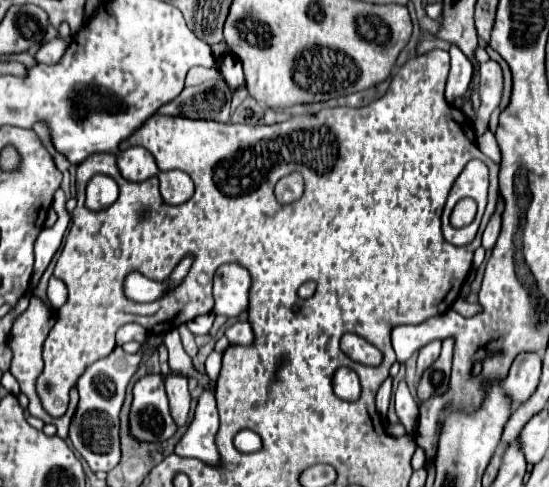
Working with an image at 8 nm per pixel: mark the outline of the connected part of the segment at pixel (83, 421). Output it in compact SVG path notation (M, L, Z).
M151 335L142 344L140 351L135 355L125 353L121 347L115 347L111 355L95 361L85 369L85 373L77 381L79 389L79 405L71 421L69 439L73 443L73 449L89 463L89 467L97 471L111 471L121 461L121 441L119 441L119 413L125 401L125 389L137 371L137 365L145 353L152 347L158 347L163 341L161 335Z

